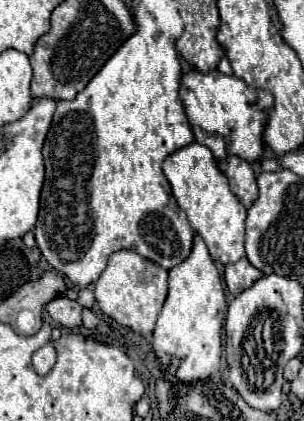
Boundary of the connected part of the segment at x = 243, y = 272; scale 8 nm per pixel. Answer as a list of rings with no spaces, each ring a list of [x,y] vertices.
[[[242,257],[240,261],[236,263],[230,263],[226,265],[226,273],[224,273],[224,279],[226,279],[226,285],[228,285],[228,291],[232,295],[248,289],[248,285],[252,285],[256,279],[260,279],[262,273],[250,265],[250,261],[246,257]]]

